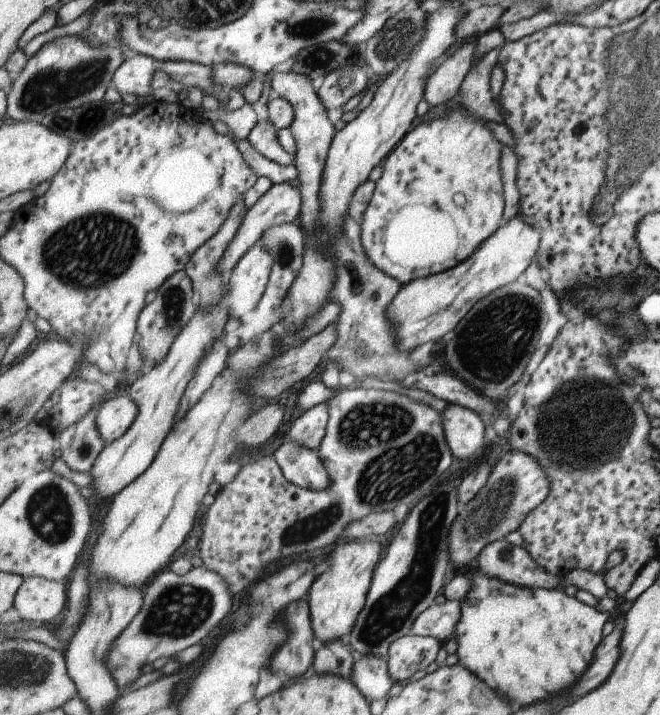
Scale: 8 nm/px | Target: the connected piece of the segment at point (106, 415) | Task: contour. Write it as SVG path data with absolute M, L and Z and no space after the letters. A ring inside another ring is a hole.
M125 390L100 406L96 423L107 446L120 439L132 427L139 411L136 401Z

